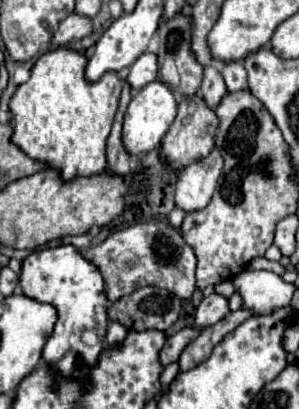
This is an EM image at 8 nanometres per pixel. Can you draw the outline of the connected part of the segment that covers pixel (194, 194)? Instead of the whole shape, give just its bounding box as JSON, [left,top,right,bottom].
[176,146,224,212]

